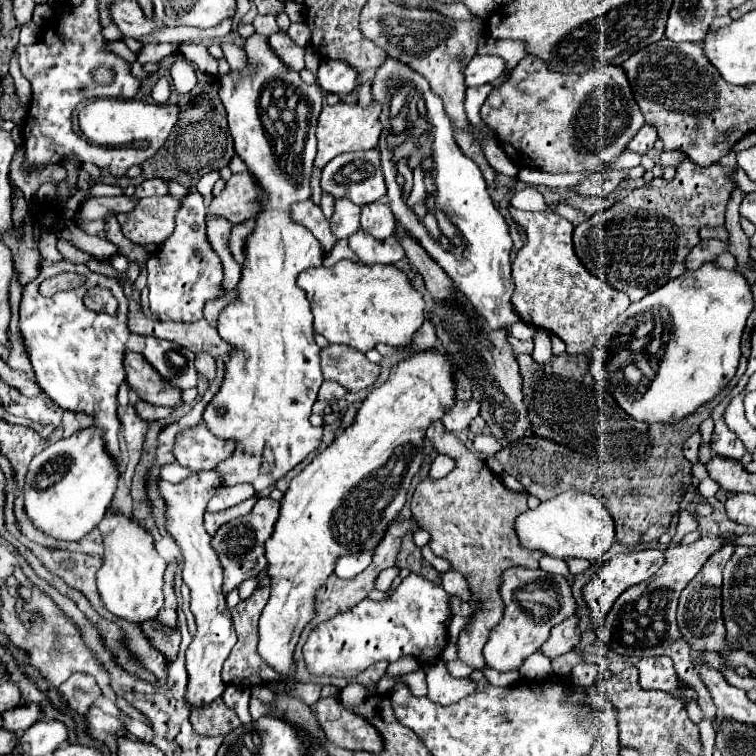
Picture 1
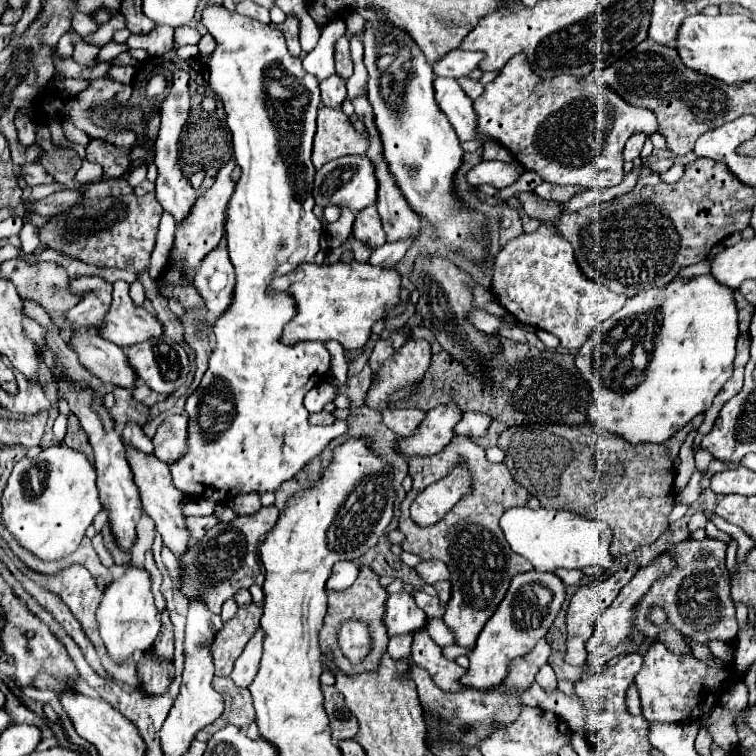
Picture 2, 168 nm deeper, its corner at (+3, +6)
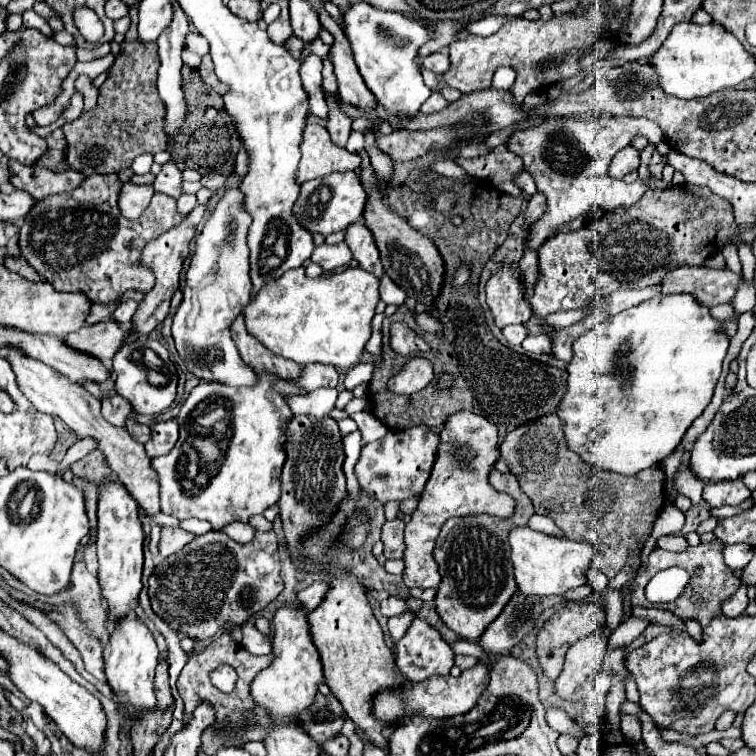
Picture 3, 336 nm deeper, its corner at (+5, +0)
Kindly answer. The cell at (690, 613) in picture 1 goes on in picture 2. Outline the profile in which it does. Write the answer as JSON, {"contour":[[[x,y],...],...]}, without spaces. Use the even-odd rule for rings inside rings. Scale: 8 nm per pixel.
{"contour":[[[686,539],[678,545],[668,547],[664,553],[674,557],[674,569],[652,583],[648,595],[640,599],[634,607],[634,617],[642,613],[648,615],[652,605],[658,605],[666,611],[668,623],[692,637],[698,643],[708,643],[708,639],[718,639],[724,643],[732,643],[738,633],[738,623],[734,615],[734,601],[730,599],[730,577],[726,571],[726,543],[716,539],[694,541]]]}

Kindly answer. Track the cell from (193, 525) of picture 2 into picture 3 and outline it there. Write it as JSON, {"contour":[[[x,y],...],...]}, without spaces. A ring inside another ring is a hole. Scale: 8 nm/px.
{"contour":[[[164,527],[162,529],[162,537],[160,537],[160,555],[168,557],[172,553],[178,553],[178,549],[188,545],[192,541],[192,537],[194,537],[194,533],[184,531],[180,527],[176,527],[176,529]]]}

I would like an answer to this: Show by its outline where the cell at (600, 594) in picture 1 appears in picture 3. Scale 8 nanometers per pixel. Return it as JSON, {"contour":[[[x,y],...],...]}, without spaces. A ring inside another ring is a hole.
{"contour":[[[570,603],[566,605],[564,609],[556,611],[548,621],[546,625],[540,629],[538,633],[538,641],[536,641],[536,653],[540,657],[540,665],[544,669],[544,673],[550,677],[550,679],[556,679],[558,673],[562,671],[562,661],[566,657],[566,649],[570,645],[574,645],[578,639],[584,639],[586,637],[586,629],[588,629],[588,635],[592,634],[598,627],[604,625],[606,621],[606,609],[602,605],[593,605],[591,603]]]}

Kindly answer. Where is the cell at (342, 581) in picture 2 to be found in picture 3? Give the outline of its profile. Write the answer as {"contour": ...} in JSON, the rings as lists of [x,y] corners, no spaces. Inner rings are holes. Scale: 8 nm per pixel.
{"contour":[[[316,581],[316,583],[312,583],[310,587],[306,587],[304,591],[298,593],[298,603],[300,603],[304,609],[308,609],[308,611],[316,609],[316,607],[322,603],[322,599],[326,597],[328,587],[330,587],[328,581]]]}

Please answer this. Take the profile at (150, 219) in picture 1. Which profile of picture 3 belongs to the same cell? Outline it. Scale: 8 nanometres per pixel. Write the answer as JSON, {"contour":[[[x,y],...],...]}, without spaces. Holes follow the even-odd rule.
{"contour":[[[116,173],[90,175],[78,189],[38,201],[26,215],[18,239],[20,251],[56,291],[84,291],[88,299],[108,303],[126,289],[148,293],[154,287],[154,273],[138,269],[134,261],[138,261],[138,253],[148,241],[182,221],[176,213],[176,201],[156,193],[142,217],[126,219],[118,209],[118,193],[120,181]]]}

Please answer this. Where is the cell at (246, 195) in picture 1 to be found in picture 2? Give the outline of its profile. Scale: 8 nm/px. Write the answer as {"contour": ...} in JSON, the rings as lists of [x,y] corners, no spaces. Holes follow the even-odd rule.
{"contour":[[[234,161],[232,163],[226,163],[218,177],[216,177],[216,183],[204,193],[204,197],[200,195],[194,203],[194,207],[190,209],[188,217],[184,217],[184,221],[176,227],[176,233],[174,233],[174,245],[170,249],[170,259],[172,263],[182,263],[182,275],[190,275],[192,271],[196,271],[196,267],[200,265],[200,261],[212,251],[218,247],[220,239],[224,237],[224,219],[226,219],[226,205],[228,205],[228,199],[234,191],[234,183],[230,181],[230,173],[234,169]]]}

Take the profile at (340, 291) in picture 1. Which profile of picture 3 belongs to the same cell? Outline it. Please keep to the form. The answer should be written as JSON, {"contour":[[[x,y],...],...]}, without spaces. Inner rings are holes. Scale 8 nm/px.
{"contour":[[[298,267],[298,269],[286,271],[278,281],[264,285],[258,291],[256,301],[252,301],[244,309],[244,319],[246,319],[248,331],[264,347],[268,347],[272,353],[276,353],[284,359],[292,359],[300,365],[328,363],[334,367],[350,369],[356,363],[360,363],[364,345],[371,337],[370,324],[378,301],[380,301],[378,279],[372,273],[364,271],[362,267],[354,267],[354,269],[334,273],[330,277],[314,277],[314,279],[306,277],[304,267]]]}

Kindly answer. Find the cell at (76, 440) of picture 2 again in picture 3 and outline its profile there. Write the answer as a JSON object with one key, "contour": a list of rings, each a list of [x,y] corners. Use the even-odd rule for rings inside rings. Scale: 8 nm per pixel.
{"contour":[[[74,477],[74,485],[84,491],[86,512],[90,521],[90,534],[88,546],[96,542],[97,535],[97,506],[98,506],[98,488],[95,484],[82,479],[82,477]]]}

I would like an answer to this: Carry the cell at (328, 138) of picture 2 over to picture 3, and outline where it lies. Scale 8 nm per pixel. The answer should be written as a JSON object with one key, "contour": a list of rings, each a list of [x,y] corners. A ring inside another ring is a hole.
{"contour":[[[310,123],[304,129],[302,159],[298,165],[298,183],[328,175],[328,171],[350,171],[360,167],[360,157],[330,141],[324,125]]]}

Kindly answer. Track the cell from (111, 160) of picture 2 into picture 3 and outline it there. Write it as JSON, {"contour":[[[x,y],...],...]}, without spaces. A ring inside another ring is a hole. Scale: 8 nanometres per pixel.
{"contour":[[[138,3],[128,7],[128,17],[132,19],[132,25],[122,43],[124,53],[114,61],[110,77],[100,87],[98,105],[62,127],[68,141],[68,163],[72,165],[72,169],[84,175],[118,173],[122,169],[128,169],[134,157],[142,153],[154,155],[166,151],[166,135],[162,131],[166,109],[156,91],[156,45],[138,45]]]}

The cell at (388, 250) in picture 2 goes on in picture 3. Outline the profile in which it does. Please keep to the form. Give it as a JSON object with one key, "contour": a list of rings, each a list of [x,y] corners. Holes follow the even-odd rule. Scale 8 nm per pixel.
{"contour":[[[384,273],[384,277],[380,279],[380,299],[382,299],[386,305],[396,305],[396,307],[400,307],[400,305],[404,305],[404,301],[406,301],[406,293],[404,293],[390,277],[386,277],[386,273]]]}

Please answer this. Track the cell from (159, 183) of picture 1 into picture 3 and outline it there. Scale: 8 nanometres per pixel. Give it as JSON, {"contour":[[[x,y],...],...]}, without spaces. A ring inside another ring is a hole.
{"contour":[[[124,183],[120,191],[120,211],[124,217],[136,219],[142,215],[142,211],[150,205],[150,199],[154,195],[152,185],[132,185]]]}

